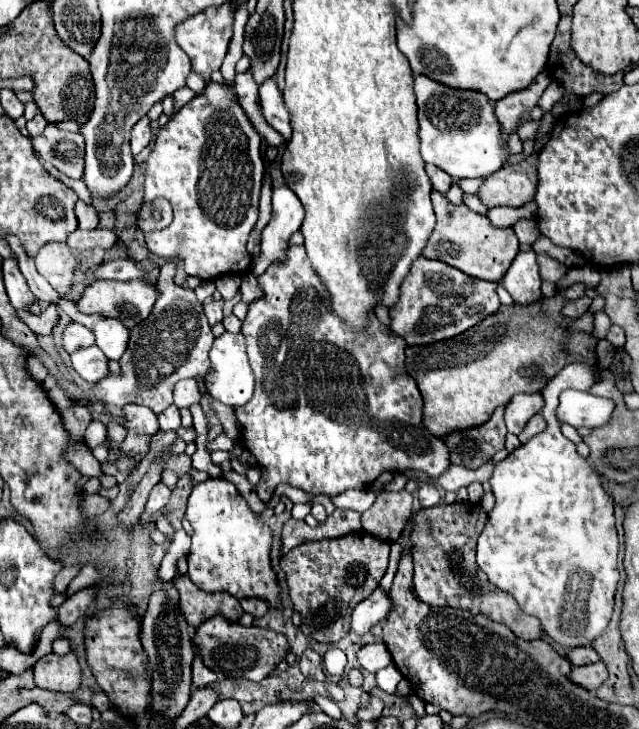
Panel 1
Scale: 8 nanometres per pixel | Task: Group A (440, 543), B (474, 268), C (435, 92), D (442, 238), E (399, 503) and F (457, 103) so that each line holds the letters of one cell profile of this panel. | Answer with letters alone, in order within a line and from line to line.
A
B D
C F
E

